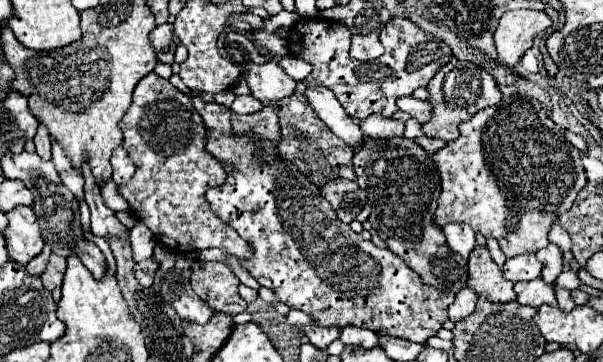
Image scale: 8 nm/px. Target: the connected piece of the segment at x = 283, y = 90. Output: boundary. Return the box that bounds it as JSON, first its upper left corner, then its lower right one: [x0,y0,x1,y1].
[239,56,297,106]

